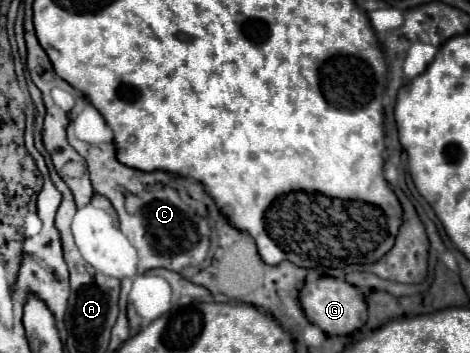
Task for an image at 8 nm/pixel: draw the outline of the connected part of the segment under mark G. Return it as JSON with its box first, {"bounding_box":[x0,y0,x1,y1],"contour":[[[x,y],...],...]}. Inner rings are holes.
{"bounding_box":[299,278,367,336],"contour":[[[319,278],[301,288],[299,300],[309,322],[317,324],[327,336],[349,336],[367,322],[367,304],[365,296],[345,280],[337,278]]]}

